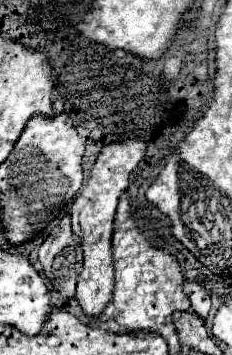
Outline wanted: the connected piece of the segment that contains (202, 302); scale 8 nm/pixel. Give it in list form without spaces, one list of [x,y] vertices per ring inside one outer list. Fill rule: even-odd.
[[[186,281],[186,285],[184,285],[184,293],[190,297],[194,313],[200,315],[202,319],[206,319],[208,313],[210,313],[210,295],[206,293],[206,289],[200,287],[200,285],[194,283],[194,281]]]

